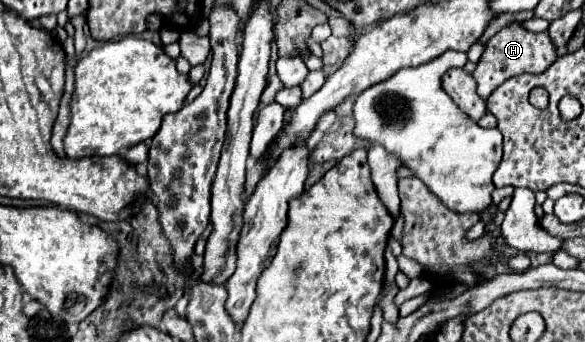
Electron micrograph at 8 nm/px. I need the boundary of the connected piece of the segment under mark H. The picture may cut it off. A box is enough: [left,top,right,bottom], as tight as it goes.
[473,22,557,100]

